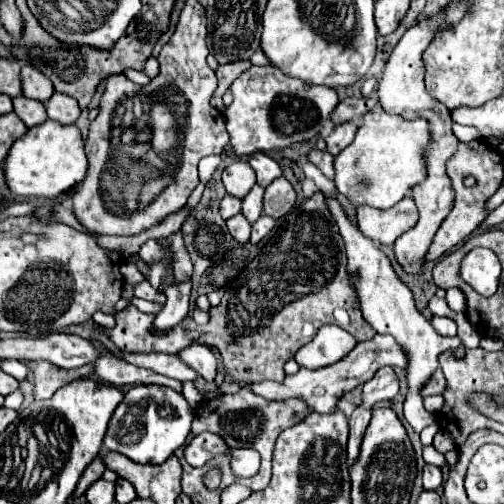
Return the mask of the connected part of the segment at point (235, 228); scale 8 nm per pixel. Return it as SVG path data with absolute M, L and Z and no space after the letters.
M242 213L234 215L232 219L228 219L228 221L226 221L226 225L228 225L230 235L232 235L236 241L246 243L246 241L250 239L250 223L246 221L246 217L244 217Z

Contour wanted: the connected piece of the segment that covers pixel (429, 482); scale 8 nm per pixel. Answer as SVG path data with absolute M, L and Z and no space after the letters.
M424 465L424 489L438 489L442 485L442 471L436 465Z

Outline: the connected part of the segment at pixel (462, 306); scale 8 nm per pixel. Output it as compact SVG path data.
M448 289L446 291L446 303L453 311L464 312L466 310L466 299L460 289Z

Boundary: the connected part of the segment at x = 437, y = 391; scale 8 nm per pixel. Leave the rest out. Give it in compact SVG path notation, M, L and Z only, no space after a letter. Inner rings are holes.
M438 369L438 371L434 371L434 375L426 383L426 387L422 389L422 395L442 395L442 391L446 391L446 377Z

